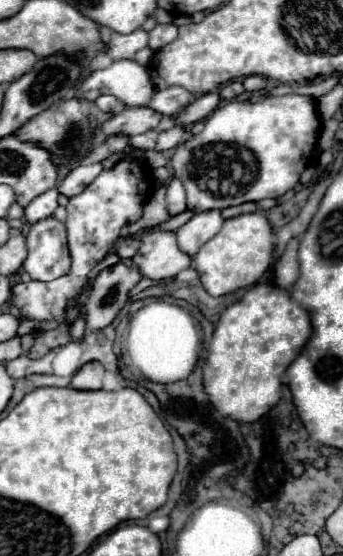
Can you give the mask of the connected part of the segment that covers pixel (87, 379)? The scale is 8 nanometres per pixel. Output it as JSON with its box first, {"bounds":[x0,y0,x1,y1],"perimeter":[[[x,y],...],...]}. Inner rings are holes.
{"bounds":[70,362,104,390],"perimeter":[[[100,362],[84,364],[72,378],[70,388],[76,390],[100,390],[104,378],[104,366]]]}

